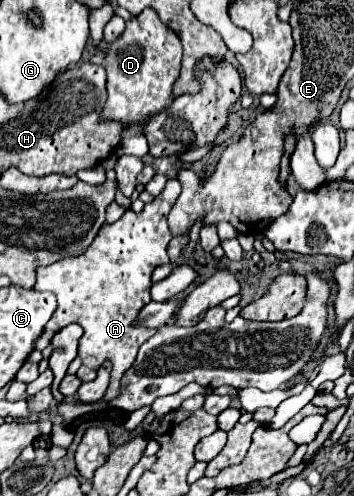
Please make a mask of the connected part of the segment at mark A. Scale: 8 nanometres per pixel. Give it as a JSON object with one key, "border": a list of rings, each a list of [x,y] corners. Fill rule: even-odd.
{"border":[[[169,180],[165,190],[153,202],[145,204],[143,212],[137,214],[129,208],[117,222],[101,226],[97,238],[81,256],[63,258],[55,264],[37,268],[37,282],[33,288],[39,292],[53,292],[59,302],[45,330],[57,332],[61,326],[73,322],[83,326],[83,336],[77,348],[83,366],[79,368],[77,378],[83,382],[93,380],[105,360],[113,364],[109,384],[112,393],[107,392],[103,396],[107,402],[120,394],[123,372],[135,362],[139,346],[156,332],[155,328],[137,324],[137,318],[143,306],[151,302],[149,288],[153,270],[161,264],[169,264],[167,244],[171,240],[171,232],[167,226],[167,214],[177,202],[179,194],[179,180]]]}

